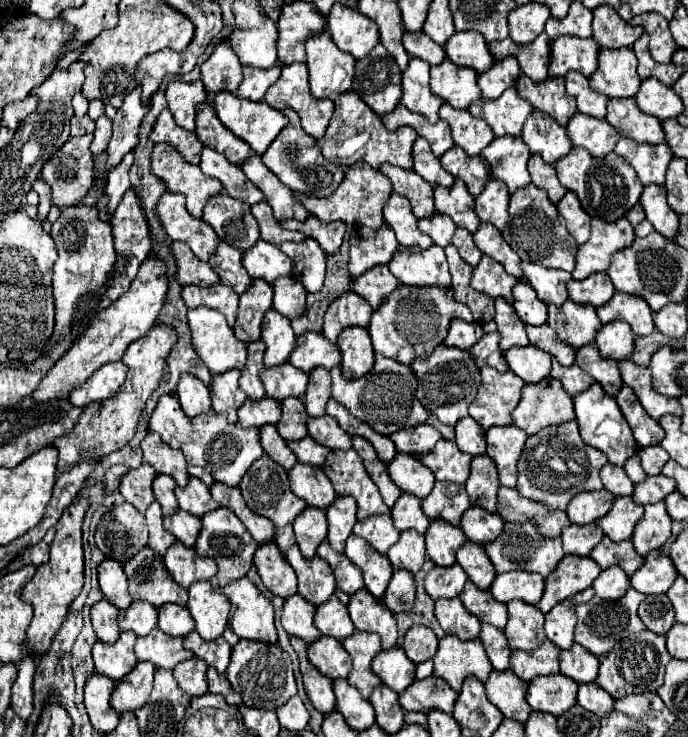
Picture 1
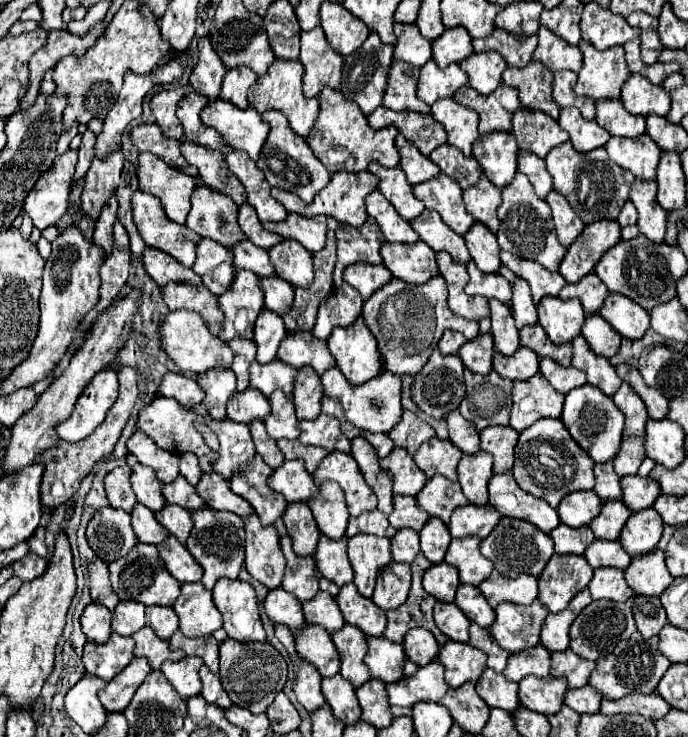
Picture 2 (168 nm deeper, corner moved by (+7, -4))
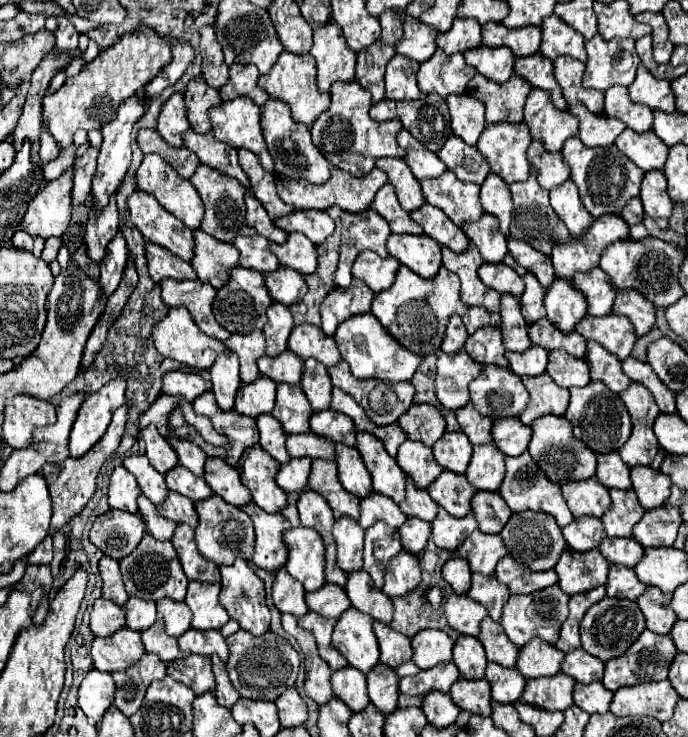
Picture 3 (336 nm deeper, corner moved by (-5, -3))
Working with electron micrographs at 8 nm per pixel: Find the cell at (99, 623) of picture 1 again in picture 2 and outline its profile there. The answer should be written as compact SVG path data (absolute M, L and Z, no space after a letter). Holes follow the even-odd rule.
M100 603L86 605L86 609L80 617L84 635L96 643L106 643L110 639L110 635L112 635L110 621L112 621L112 613Z

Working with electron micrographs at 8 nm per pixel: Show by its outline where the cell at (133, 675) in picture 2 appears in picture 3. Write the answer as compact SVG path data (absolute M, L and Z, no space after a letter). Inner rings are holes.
M144 654L138 664L124 672L114 672L116 698L114 706L124 714L132 716L144 700L144 694L152 680L162 680L166 676L166 664L156 654Z

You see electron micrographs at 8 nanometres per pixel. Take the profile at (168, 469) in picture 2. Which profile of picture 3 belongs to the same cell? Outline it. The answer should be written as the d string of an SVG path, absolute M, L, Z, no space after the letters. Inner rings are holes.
M150 424L142 430L142 440L146 444L146 456L150 460L150 464L160 472L166 474L168 470L172 470L178 464L178 454L176 450L168 444L168 440L164 436L158 434L156 426Z

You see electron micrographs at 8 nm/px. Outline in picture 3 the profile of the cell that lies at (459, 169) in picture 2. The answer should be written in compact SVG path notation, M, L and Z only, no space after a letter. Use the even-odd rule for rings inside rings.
M450 136L444 142L438 156L446 164L446 168L452 170L464 182L482 184L484 178L490 174L490 166L484 160L484 156L480 156L480 152L474 146L460 142L460 138L456 136Z

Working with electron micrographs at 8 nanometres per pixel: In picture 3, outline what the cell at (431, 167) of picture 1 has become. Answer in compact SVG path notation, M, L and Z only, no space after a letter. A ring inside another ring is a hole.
M400 130L398 144L406 150L406 162L418 180L436 178L436 176L444 174L444 170L446 170L444 162L434 152L424 148L408 130Z

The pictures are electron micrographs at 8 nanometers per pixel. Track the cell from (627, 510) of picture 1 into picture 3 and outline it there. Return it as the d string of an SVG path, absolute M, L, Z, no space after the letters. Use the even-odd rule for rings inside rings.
M610 490L612 506L608 514L604 514L604 530L610 538L616 536L632 536L632 528L640 522L644 516L644 508L640 506L634 490L622 492L622 490Z

